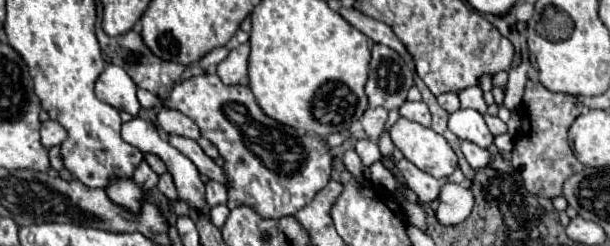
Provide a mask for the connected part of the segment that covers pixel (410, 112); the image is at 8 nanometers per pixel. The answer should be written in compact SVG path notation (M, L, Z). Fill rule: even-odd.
M404 101L404 105L400 105L400 115L410 119L410 121L416 121L420 125L426 125L430 127L430 111L426 107L424 101L418 101L418 103L412 103L412 101Z

